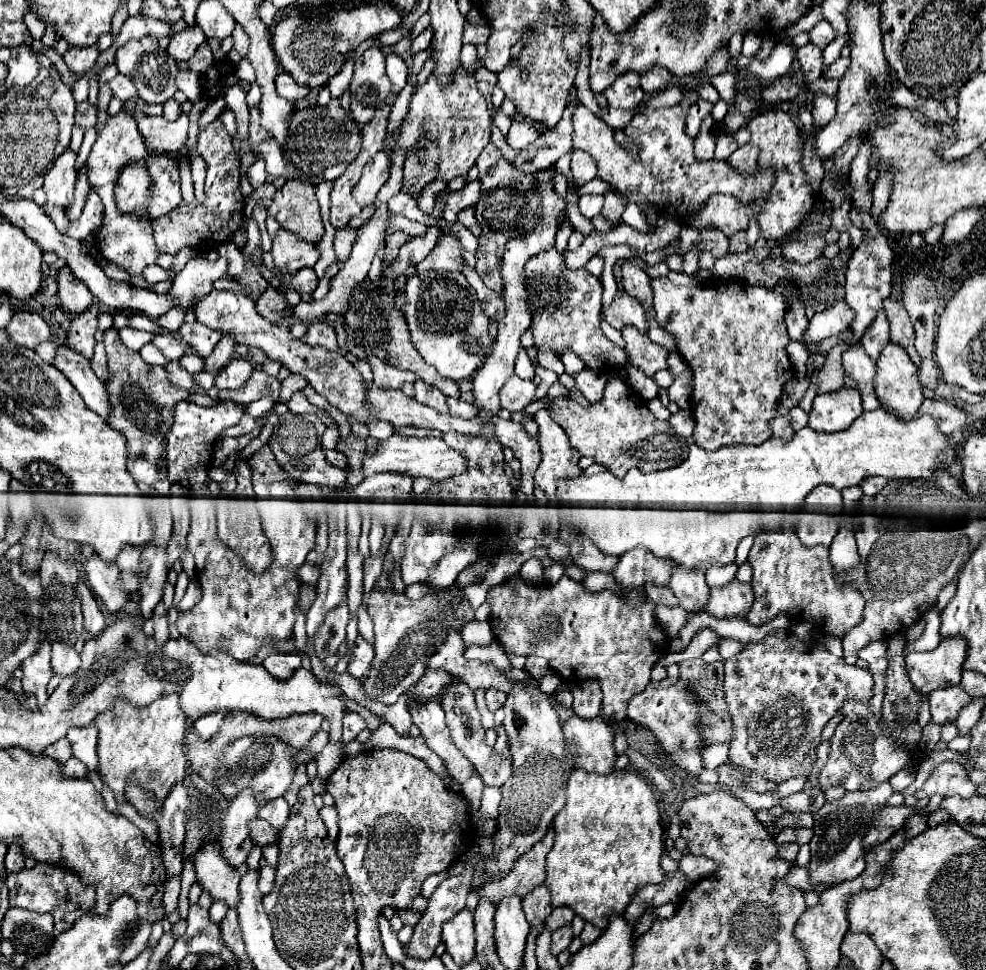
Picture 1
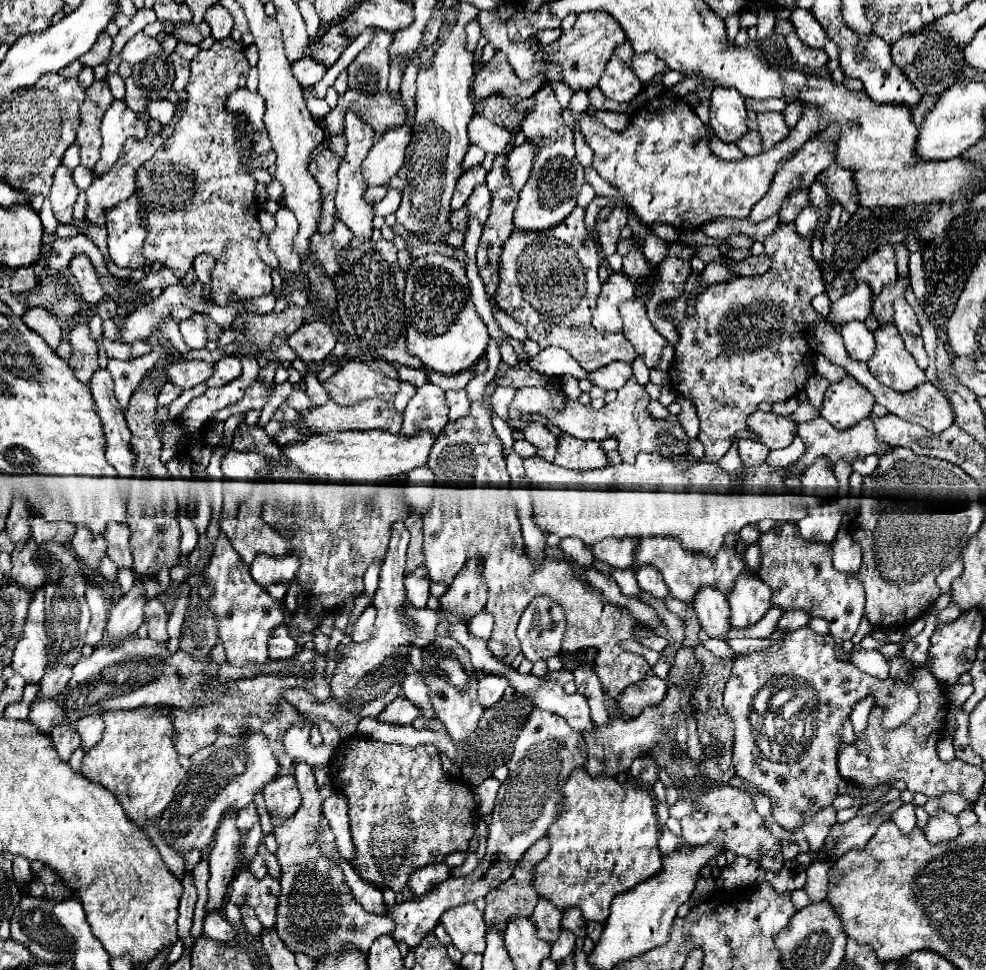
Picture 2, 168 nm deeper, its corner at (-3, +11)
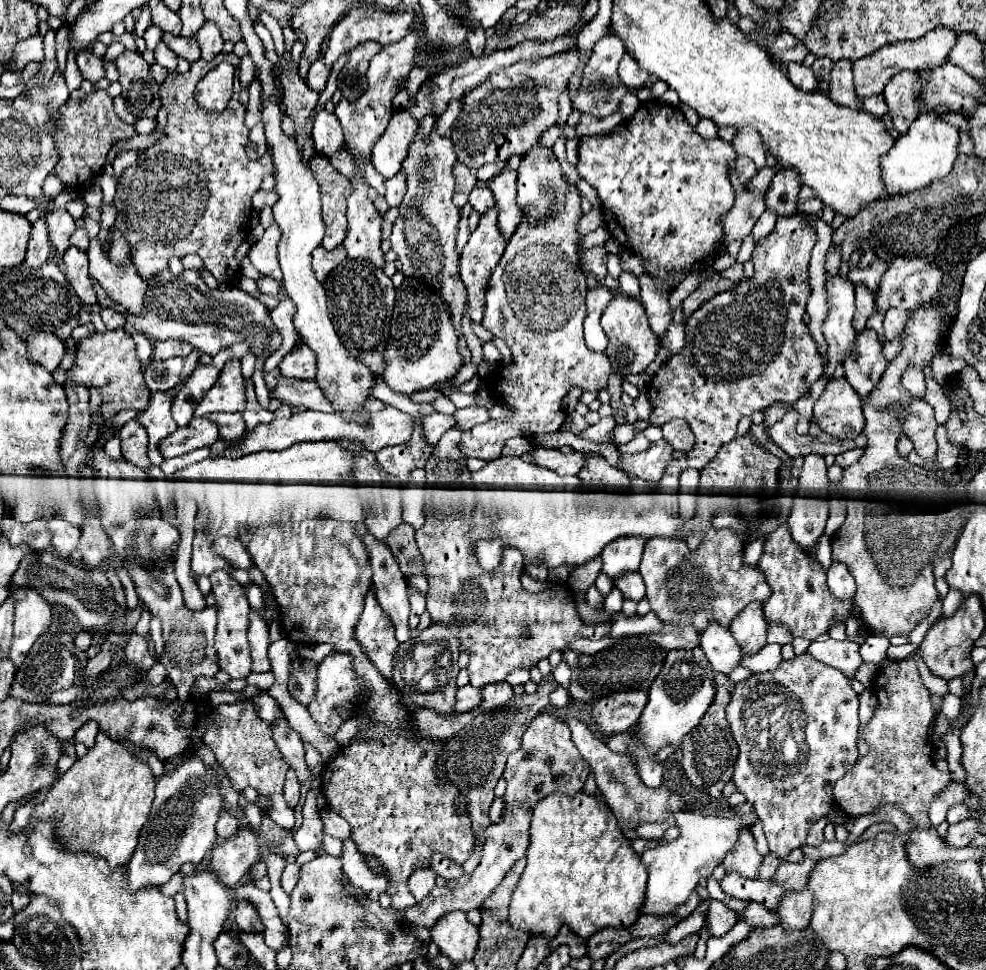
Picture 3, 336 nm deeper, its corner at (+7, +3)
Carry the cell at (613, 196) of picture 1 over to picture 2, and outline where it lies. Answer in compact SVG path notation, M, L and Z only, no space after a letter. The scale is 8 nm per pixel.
M614 208L610 218L604 220L604 222L598 222L596 224L596 230L598 230L598 242L602 246L602 252L604 256L610 256L616 252L616 244L620 240L620 230L626 226L626 208Z

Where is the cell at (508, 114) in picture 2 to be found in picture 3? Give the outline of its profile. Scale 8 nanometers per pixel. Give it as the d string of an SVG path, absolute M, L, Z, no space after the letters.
M572 48L572 50L558 52L548 58L534 60L534 62L520 60L508 68L500 68L498 72L490 74L486 82L482 82L472 92L468 92L462 98L462 110L456 118L456 122L452 124L452 142L454 142L456 154L458 154L458 162L468 164L468 168L476 170L486 162L496 162L496 160L506 162L510 156L522 156L522 152L528 152L528 148L532 148L532 144L536 144L540 134L556 124L558 96L566 90L568 80L580 66L580 56L582 56L580 50Z

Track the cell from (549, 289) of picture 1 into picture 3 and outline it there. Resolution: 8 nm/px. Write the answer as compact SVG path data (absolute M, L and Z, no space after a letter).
M570 184L568 196L566 196L566 208L564 212L556 214L554 218L542 220L540 224L524 224L516 228L512 238L508 240L508 246L494 268L490 276L490 284L486 290L486 312L482 324L498 338L502 338L510 350L512 350L512 364L506 370L498 370L496 380L496 392L502 396L502 400L516 408L518 414L510 420L504 420L496 424L496 420L488 420L484 424L476 424L476 428L470 428L462 436L462 452L470 458L484 458L494 460L500 456L502 446L512 436L528 436L528 434L540 434L540 432L556 432L560 424L564 422L562 412L562 398L568 394L572 386L580 386L582 390L600 390L606 386L608 376L612 374L612 364L606 356L606 352L592 352L584 344L582 334L582 322L586 316L586 280L584 272L580 268L578 260L578 220L582 216L580 210L580 192L576 186Z

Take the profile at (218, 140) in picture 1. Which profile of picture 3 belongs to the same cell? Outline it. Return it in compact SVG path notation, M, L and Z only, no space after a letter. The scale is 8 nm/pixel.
M220 52L220 54L218 54L214 60L210 60L210 62L206 62L206 60L202 60L202 58L196 60L196 62L192 62L190 70L184 72L184 74L180 74L180 72L168 74L168 78L164 80L164 84L160 86L160 100L162 100L162 104L168 108L168 126L166 126L166 130L164 130L164 136L158 140L156 146L152 146L152 148L140 152L138 164L126 168L126 170L122 172L122 176L120 176L120 180L118 180L114 206L118 208L120 214L118 214L118 218L116 218L116 226L124 232L124 236L128 238L128 242L130 242L130 246L132 246L132 262L134 262L134 266L138 268L140 276L156 276L158 272L166 270L172 256L184 258L186 254L198 254L198 256L202 258L202 262L204 262L204 268L208 268L208 270L212 272L212 276L218 280L218 284L230 284L230 286L234 286L234 284L240 280L240 278L238 278L238 276L240 276L240 270L238 270L240 264L238 264L238 260L236 260L234 254L236 254L236 250L240 248L240 244L242 244L242 242L248 238L248 234L250 234L252 194L260 188L260 182L264 180L264 176L270 176L270 174L272 174L272 158L270 158L268 154L265 154L263 158L256 160L256 162L252 162L252 160L248 158L248 154L246 154L246 147L249 143L248 126L244 126L244 110L246 110L246 108L242 106L239 100L239 93L242 86L241 83L238 82L238 78L236 78L236 82L233 84L232 100L230 100L230 104L228 104L226 110L222 110L222 112L210 112L210 110L204 110L202 106L196 104L196 100L194 100L196 82L200 82L200 78L202 78L208 70L212 70L216 64L220 64L222 60L234 64L234 66L238 66L238 62L240 62L240 58L238 58L236 54L224 54L224 52Z

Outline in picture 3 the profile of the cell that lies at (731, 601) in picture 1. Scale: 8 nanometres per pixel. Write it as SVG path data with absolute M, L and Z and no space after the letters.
M750 602L736 620L730 622L730 632L744 652L756 652L766 644L766 628L762 604L756 602Z

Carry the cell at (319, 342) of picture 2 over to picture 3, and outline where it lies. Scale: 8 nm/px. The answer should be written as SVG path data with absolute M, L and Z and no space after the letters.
M298 344L282 358L278 368L280 368L280 374L286 378L314 380L314 376L316 376L316 354L306 344Z

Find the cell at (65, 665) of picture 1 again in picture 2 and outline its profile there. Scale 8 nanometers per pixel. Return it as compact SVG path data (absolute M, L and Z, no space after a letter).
M56 664L56 666L48 668L44 678L42 678L42 682L40 682L40 694L38 696L54 698L54 696L62 694L66 684L68 684L68 680L70 680L70 676L72 676L72 668L68 668L68 666Z

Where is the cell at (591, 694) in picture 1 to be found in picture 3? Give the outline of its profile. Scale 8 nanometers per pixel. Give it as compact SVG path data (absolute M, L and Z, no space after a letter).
M562 660L553 672L554 679L562 688L566 688L566 690L570 688L571 674L572 669L565 660Z

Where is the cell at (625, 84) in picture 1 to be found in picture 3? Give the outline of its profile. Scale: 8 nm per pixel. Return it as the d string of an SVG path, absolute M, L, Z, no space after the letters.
M606 34L604 38L600 38L592 50L592 56L584 68L584 76L582 76L582 84L580 84L580 90L572 96L572 106L580 112L588 112L596 118L602 118L602 116L608 116L612 112L618 110L620 106L620 100L622 96L628 92L628 88L624 88L624 84L620 84L620 78L618 78L618 64L624 56L626 48L624 48L624 42L614 36L614 34Z

